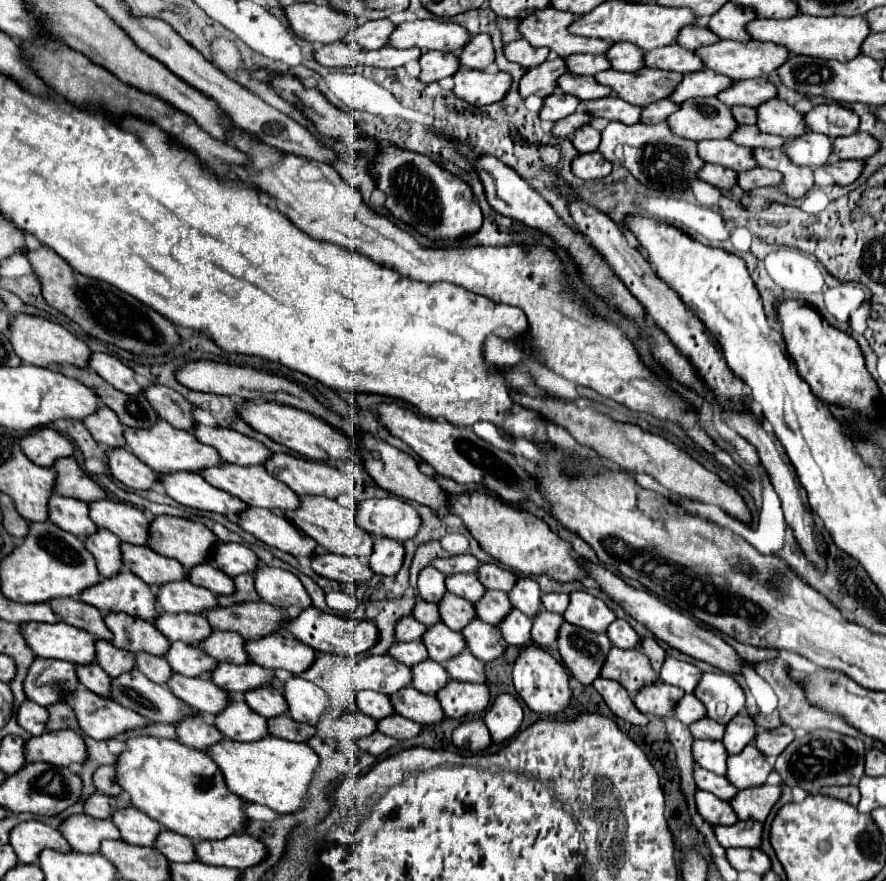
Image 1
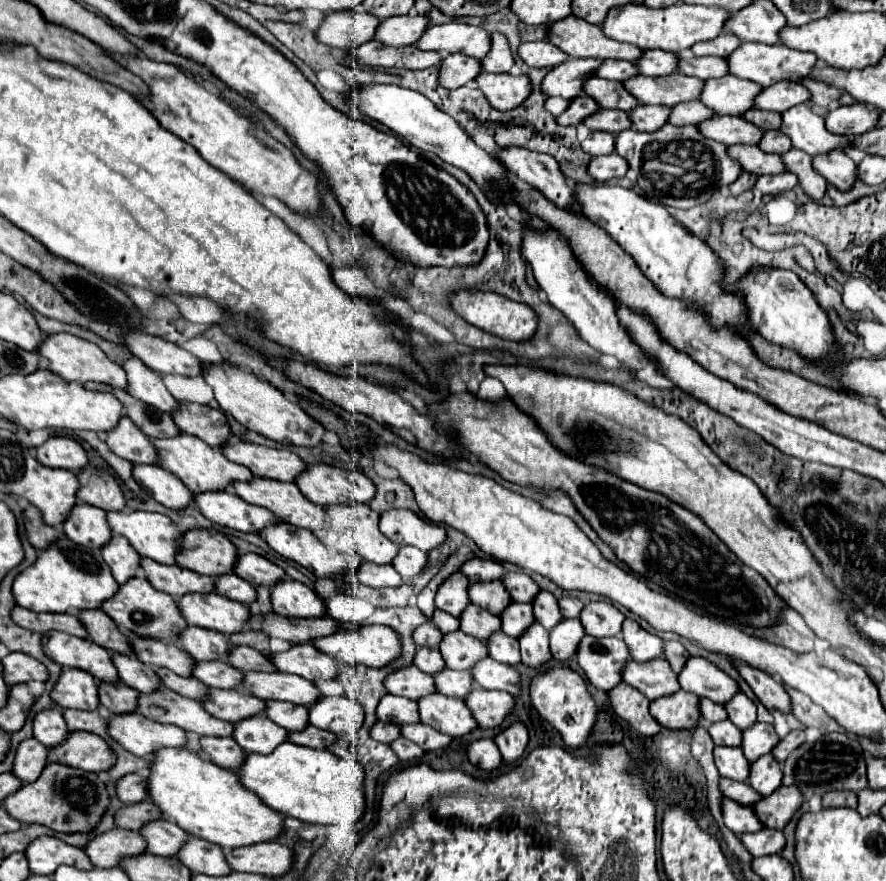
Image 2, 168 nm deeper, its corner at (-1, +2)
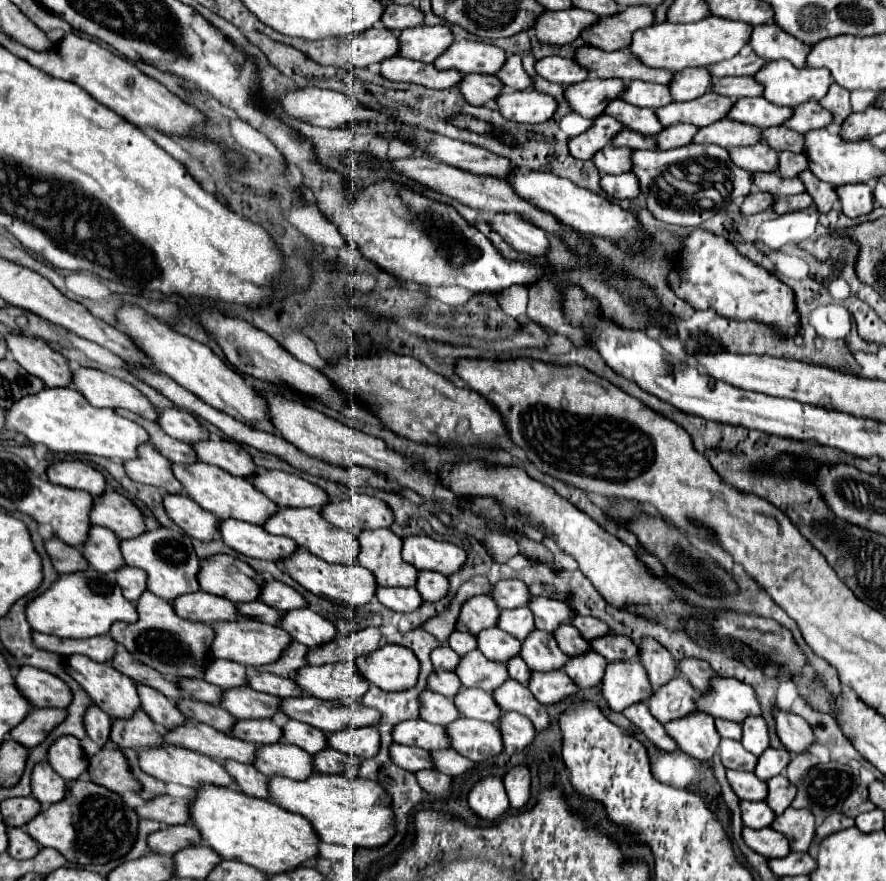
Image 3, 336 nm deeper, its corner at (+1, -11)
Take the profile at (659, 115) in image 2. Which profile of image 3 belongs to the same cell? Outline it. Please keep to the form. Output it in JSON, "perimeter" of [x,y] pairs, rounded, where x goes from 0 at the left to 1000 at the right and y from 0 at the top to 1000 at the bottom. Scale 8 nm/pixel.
{"perimeter":[[[767,141],[767,143],[754,143],[754,145],[749,145],[738,157],[740,157],[743,170],[756,170],[756,168],[765,168],[765,166],[779,163],[783,152],[786,152],[786,143],[781,143],[781,141]]]}

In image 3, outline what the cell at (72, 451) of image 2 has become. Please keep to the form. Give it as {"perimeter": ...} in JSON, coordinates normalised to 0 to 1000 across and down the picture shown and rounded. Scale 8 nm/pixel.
{"perimeter":[[[70,522],[56,527],[52,533],[52,543],[65,552],[97,556],[106,565],[117,558],[117,540],[108,531],[90,522]]]}

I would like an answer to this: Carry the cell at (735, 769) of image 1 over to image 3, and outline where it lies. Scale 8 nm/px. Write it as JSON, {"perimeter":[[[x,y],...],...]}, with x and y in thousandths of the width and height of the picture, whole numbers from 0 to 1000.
{"perimeter":[[[885,879],[876,881],[876,883],[869,883],[865,888],[867,892],[867,904],[865,904],[865,910],[867,915],[876,922],[876,924],[883,924],[892,910],[896,908],[898,904],[898,892],[894,888],[889,888],[889,883]]]}

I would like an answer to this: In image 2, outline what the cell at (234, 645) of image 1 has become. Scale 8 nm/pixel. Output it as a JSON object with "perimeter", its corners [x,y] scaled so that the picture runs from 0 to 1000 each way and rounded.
{"perimeter":[[[262,734],[255,750],[275,764],[280,764],[280,762],[302,762],[302,764],[312,762],[309,753],[284,734]]]}

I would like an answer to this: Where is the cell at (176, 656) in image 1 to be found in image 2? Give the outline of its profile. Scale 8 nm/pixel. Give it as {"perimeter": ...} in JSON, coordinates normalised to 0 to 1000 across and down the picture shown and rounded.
{"perimeter":[[[251,748],[221,753],[219,768],[239,782],[269,782],[275,773],[275,764]]]}

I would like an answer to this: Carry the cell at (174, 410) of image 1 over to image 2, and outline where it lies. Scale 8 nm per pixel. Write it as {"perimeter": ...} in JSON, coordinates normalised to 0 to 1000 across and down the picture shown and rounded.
{"perimeter":[[[205,457],[205,464],[194,469],[194,473],[205,491],[219,494],[237,507],[253,507],[262,494],[255,471],[235,460]]]}

